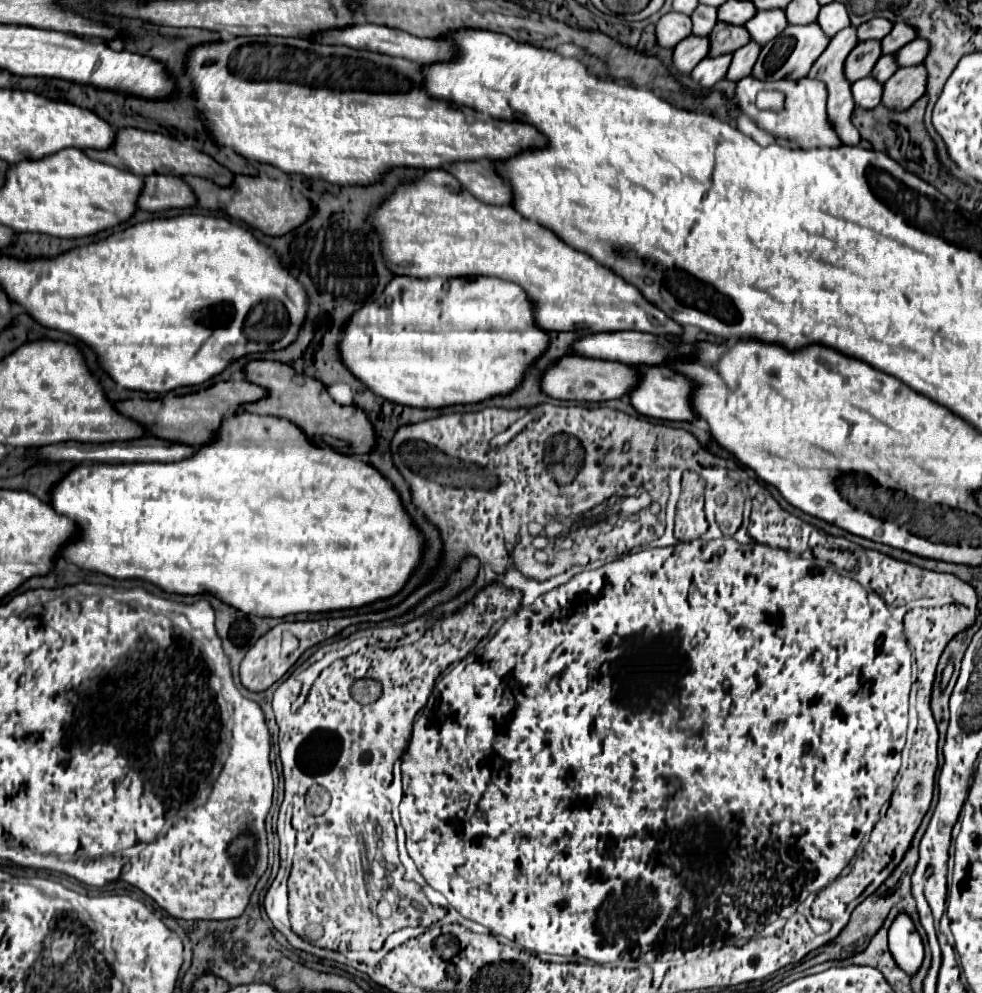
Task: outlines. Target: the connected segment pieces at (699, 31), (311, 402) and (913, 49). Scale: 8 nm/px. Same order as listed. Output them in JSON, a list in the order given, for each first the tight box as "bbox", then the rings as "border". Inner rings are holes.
[{"bbox":[692,5,718,35],"border":[[[698,5],[698,9],[692,13],[692,23],[694,23],[694,35],[708,35],[712,27],[718,23],[718,9],[710,5]]]},{"bbox":[244,361,376,453],"border":[[[250,361],[246,365],[246,377],[256,385],[266,387],[270,395],[262,401],[244,405],[244,411],[284,417],[298,425],[318,447],[332,447],[338,453],[370,453],[374,449],[376,435],[366,413],[354,405],[334,403],[318,379],[308,379],[294,367],[278,361]]]},{"bbox":[898,39,930,67],"border":[[[916,39],[908,45],[904,45],[900,51],[898,51],[898,65],[900,67],[906,67],[906,65],[920,65],[926,55],[930,51],[930,43],[926,39]]]}]

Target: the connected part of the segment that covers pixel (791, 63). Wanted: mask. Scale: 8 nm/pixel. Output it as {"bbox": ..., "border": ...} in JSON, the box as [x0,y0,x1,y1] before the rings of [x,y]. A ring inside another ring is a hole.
{"bbox":[752,23,830,81],"border":[[[818,23],[808,25],[788,25],[778,37],[774,37],[770,43],[766,43],[760,51],[760,57],[752,69],[752,77],[758,77],[762,81],[776,81],[776,79],[802,79],[808,75],[812,63],[822,55],[822,51],[828,47],[830,37],[824,35]]]}

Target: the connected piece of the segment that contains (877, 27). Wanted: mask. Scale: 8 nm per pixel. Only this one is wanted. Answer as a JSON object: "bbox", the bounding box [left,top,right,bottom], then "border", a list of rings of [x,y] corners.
{"bbox":[858,17,894,41],"border":[[[876,17],[876,19],[870,19],[868,23],[862,23],[858,27],[858,39],[860,41],[866,41],[866,39],[882,39],[890,33],[890,29],[894,27],[894,23],[890,19],[884,19],[884,17]]]}

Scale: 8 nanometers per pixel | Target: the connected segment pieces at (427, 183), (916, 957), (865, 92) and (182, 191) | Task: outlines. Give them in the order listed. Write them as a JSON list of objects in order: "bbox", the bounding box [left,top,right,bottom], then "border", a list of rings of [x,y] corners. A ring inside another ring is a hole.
[{"bbox":[372,169,682,337],"border":[[[442,169],[426,171],[416,183],[402,185],[388,201],[384,201],[372,213],[374,227],[382,237],[384,257],[396,275],[408,275],[418,279],[428,277],[498,277],[512,281],[526,289],[536,307],[538,323],[546,331],[574,331],[580,335],[606,333],[606,331],[640,331],[664,337],[682,337],[682,325],[674,323],[662,309],[650,303],[634,285],[622,281],[610,269],[602,269],[590,255],[570,249],[554,231],[528,221],[514,207],[488,205],[478,201],[458,179]]]},{"bbox":[888,913,924,977],"border":[[[900,913],[888,931],[888,949],[896,965],[908,975],[914,977],[924,961],[924,945],[920,935],[914,929],[914,923],[908,915]]]},{"bbox":[852,77,882,109],"border":[[[864,77],[864,79],[858,79],[856,83],[852,83],[852,95],[854,95],[854,101],[856,105],[864,107],[864,109],[874,109],[876,105],[880,105],[882,101],[882,83],[878,83],[874,77]]]},{"bbox":[138,175,196,211],"border":[[[150,175],[144,179],[144,191],[138,199],[140,209],[144,211],[162,211],[162,209],[184,209],[196,207],[196,195],[182,177],[172,175]]]}]

